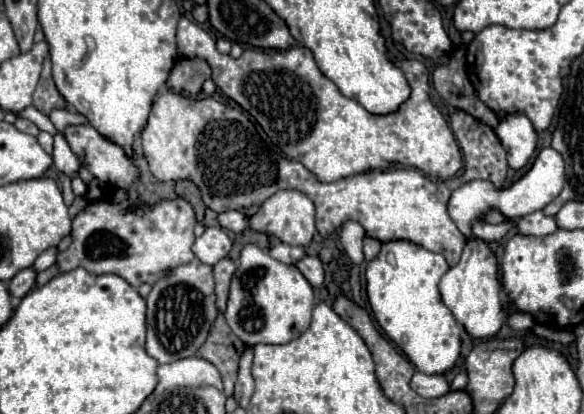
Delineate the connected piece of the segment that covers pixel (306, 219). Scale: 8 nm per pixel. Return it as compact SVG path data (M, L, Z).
M280 190L274 196L270 196L260 210L250 218L250 228L254 232L264 232L264 234L272 234L276 236L280 242L284 244L292 244L292 246L308 246L312 236L316 234L316 224L314 224L314 204L312 200L298 192L298 190Z

